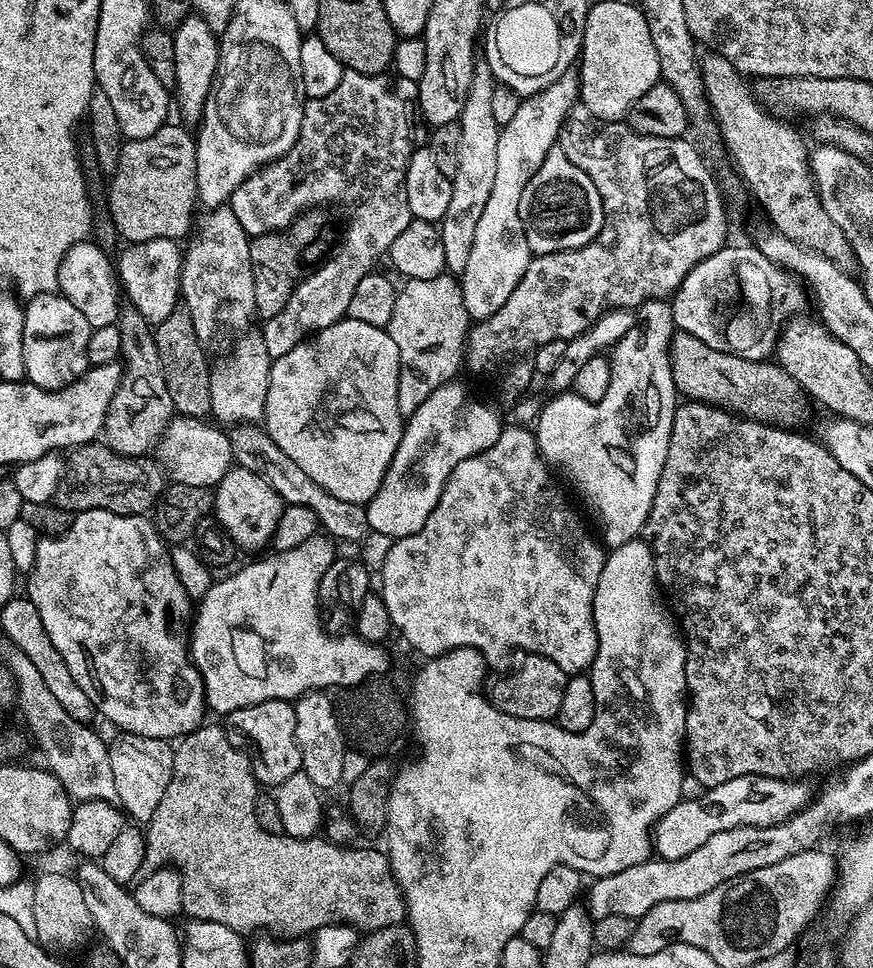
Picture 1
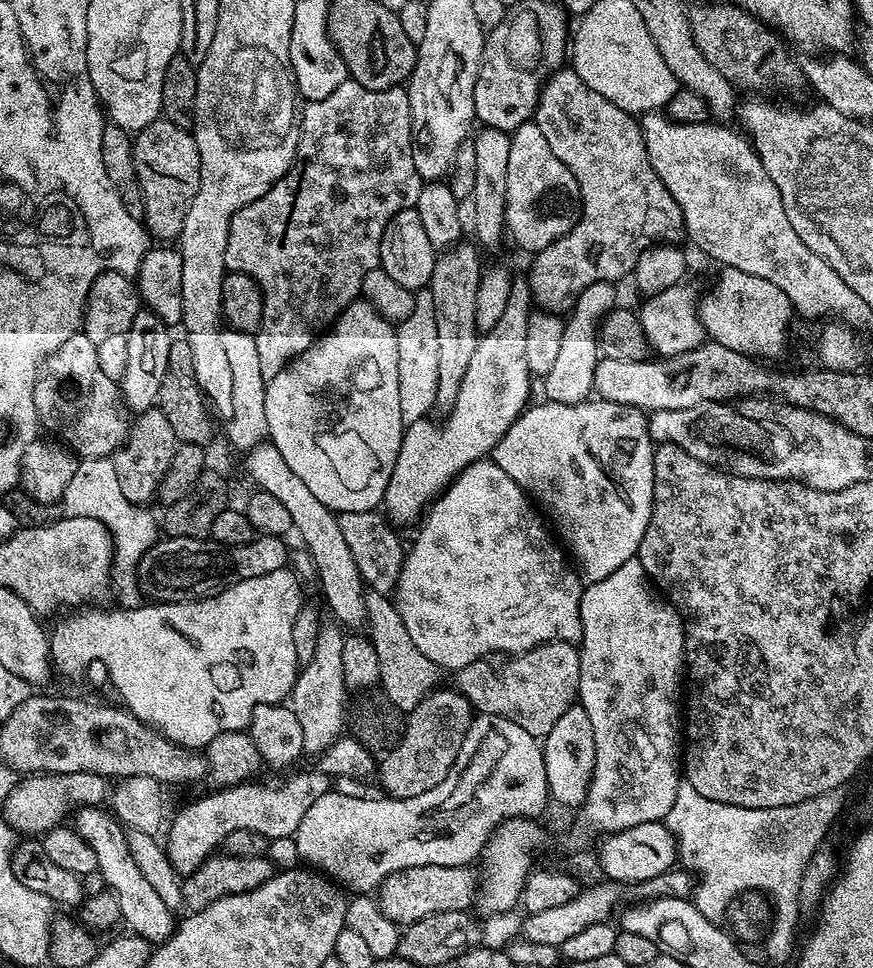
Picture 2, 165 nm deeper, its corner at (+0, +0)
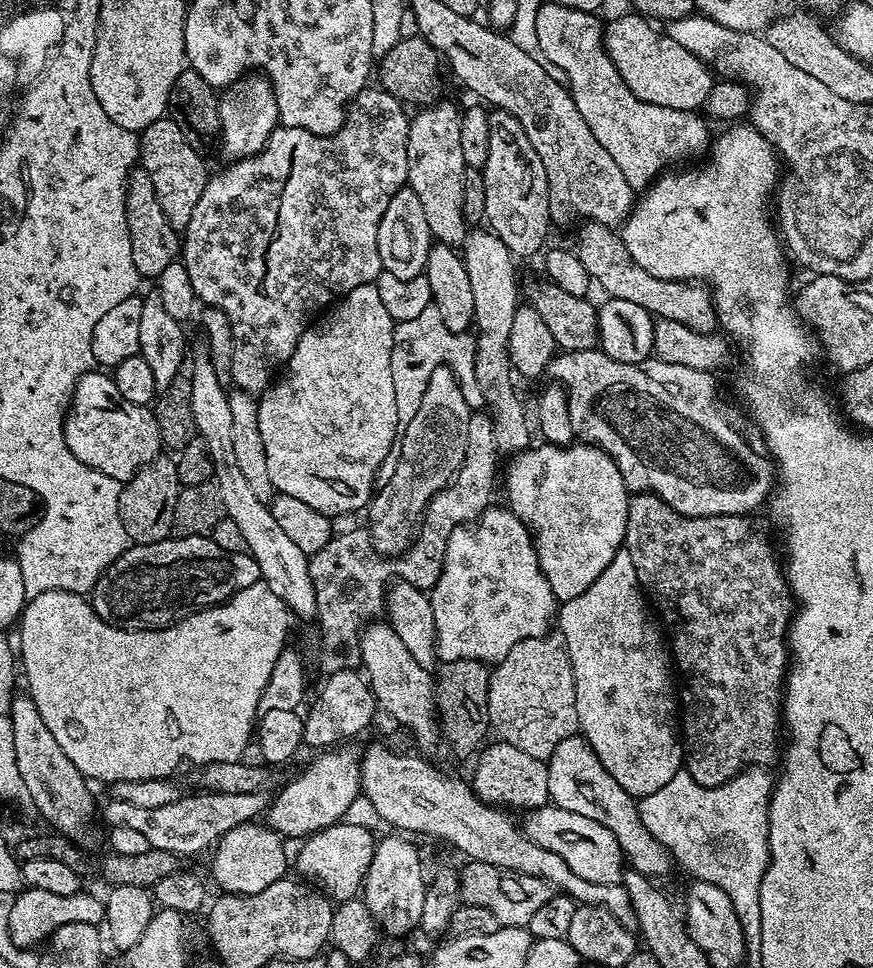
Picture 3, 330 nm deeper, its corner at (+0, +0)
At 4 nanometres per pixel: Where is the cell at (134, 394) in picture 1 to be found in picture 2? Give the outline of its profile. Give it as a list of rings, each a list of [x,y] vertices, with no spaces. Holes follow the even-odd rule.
[[[160,407],[148,408],[131,421],[124,445],[110,460],[110,467],[118,474],[118,486],[131,504],[144,506],[147,500],[157,499],[160,483],[166,470],[170,470],[170,462],[174,462],[177,447],[174,430],[170,422],[166,422],[166,414],[162,414]]]

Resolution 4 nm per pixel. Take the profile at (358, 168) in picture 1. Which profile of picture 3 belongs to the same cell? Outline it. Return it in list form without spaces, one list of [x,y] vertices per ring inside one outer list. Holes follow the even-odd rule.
[[[369,86],[352,99],[344,116],[343,126],[333,136],[319,136],[310,130],[278,126],[272,131],[261,152],[244,160],[229,163],[227,165],[229,168],[225,172],[218,173],[217,176],[216,173],[209,175],[206,186],[202,190],[202,198],[198,198],[198,206],[194,206],[194,215],[190,217],[188,227],[182,232],[182,259],[186,271],[190,273],[190,283],[194,286],[197,301],[201,305],[222,310],[222,314],[230,318],[234,342],[230,380],[233,380],[231,383],[243,392],[253,394],[267,392],[274,377],[287,365],[294,354],[296,343],[300,341],[302,334],[313,321],[329,306],[335,305],[341,296],[350,294],[354,286],[371,284],[380,277],[382,258],[378,254],[378,222],[382,222],[382,214],[386,214],[386,206],[390,206],[390,198],[394,198],[394,194],[398,194],[398,190],[405,187],[408,182],[410,116],[404,111],[406,111],[405,105],[390,93],[380,86]]]

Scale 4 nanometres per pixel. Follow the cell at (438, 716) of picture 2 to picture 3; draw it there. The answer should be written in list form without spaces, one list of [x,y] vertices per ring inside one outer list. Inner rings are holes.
[[[446,660],[435,673],[436,710],[442,736],[452,743],[452,752],[460,760],[466,759],[472,751],[475,753],[489,739],[488,732],[490,736],[492,728],[488,713],[489,675],[489,665],[482,660]]]

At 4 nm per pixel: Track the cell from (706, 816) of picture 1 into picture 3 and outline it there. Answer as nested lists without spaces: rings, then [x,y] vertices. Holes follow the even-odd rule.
[[[555,806],[533,808],[522,820],[526,835],[538,842],[546,850],[554,850],[578,878],[586,878],[586,882],[599,884],[619,884],[622,880],[622,869],[626,857],[620,849],[618,838],[602,822],[594,822],[594,818],[585,818],[583,814],[573,814],[570,810],[562,810]]]

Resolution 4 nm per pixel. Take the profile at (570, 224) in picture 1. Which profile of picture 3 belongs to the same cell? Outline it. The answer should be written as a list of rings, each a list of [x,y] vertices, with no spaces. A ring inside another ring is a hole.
[[[493,111],[489,115],[490,154],[486,154],[486,166],[483,168],[486,186],[486,210],[484,220],[487,227],[512,251],[513,257],[532,256],[545,247],[544,239],[552,224],[552,215],[548,205],[548,179],[538,158],[538,150],[530,146],[522,122],[509,112]]]

